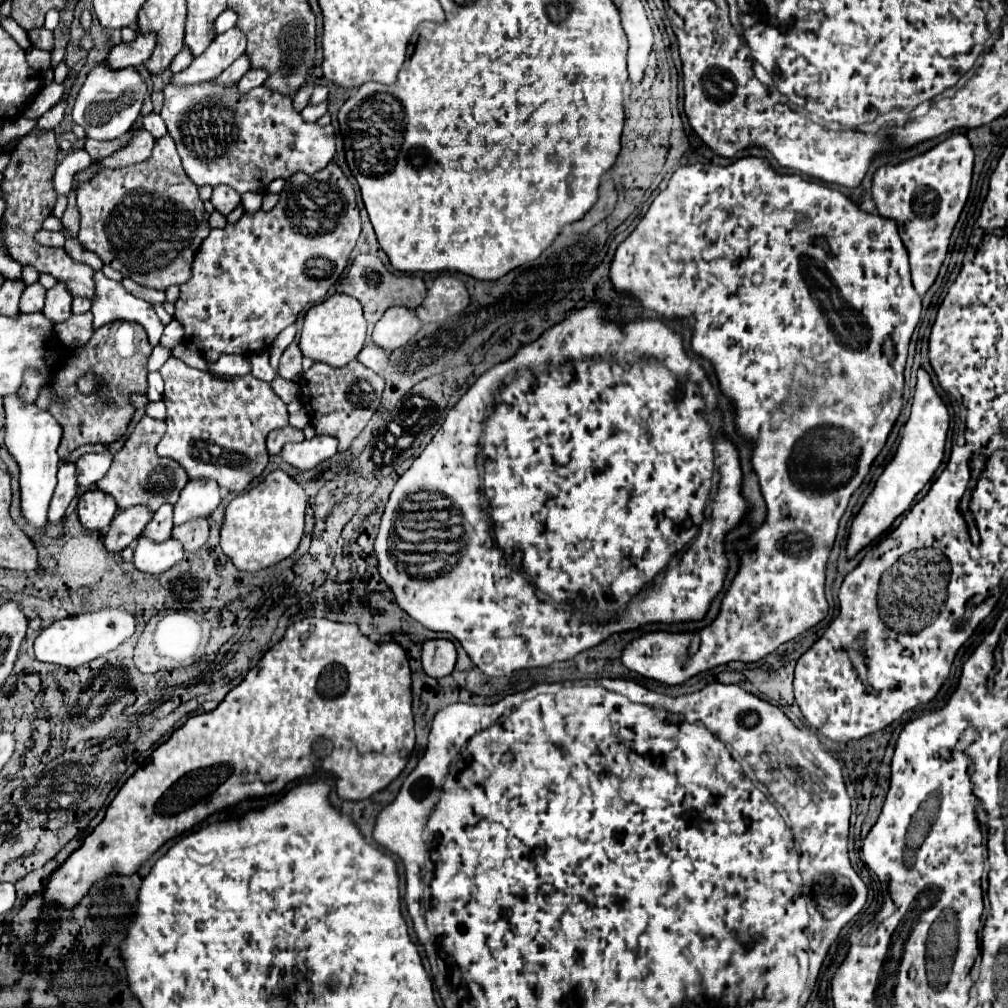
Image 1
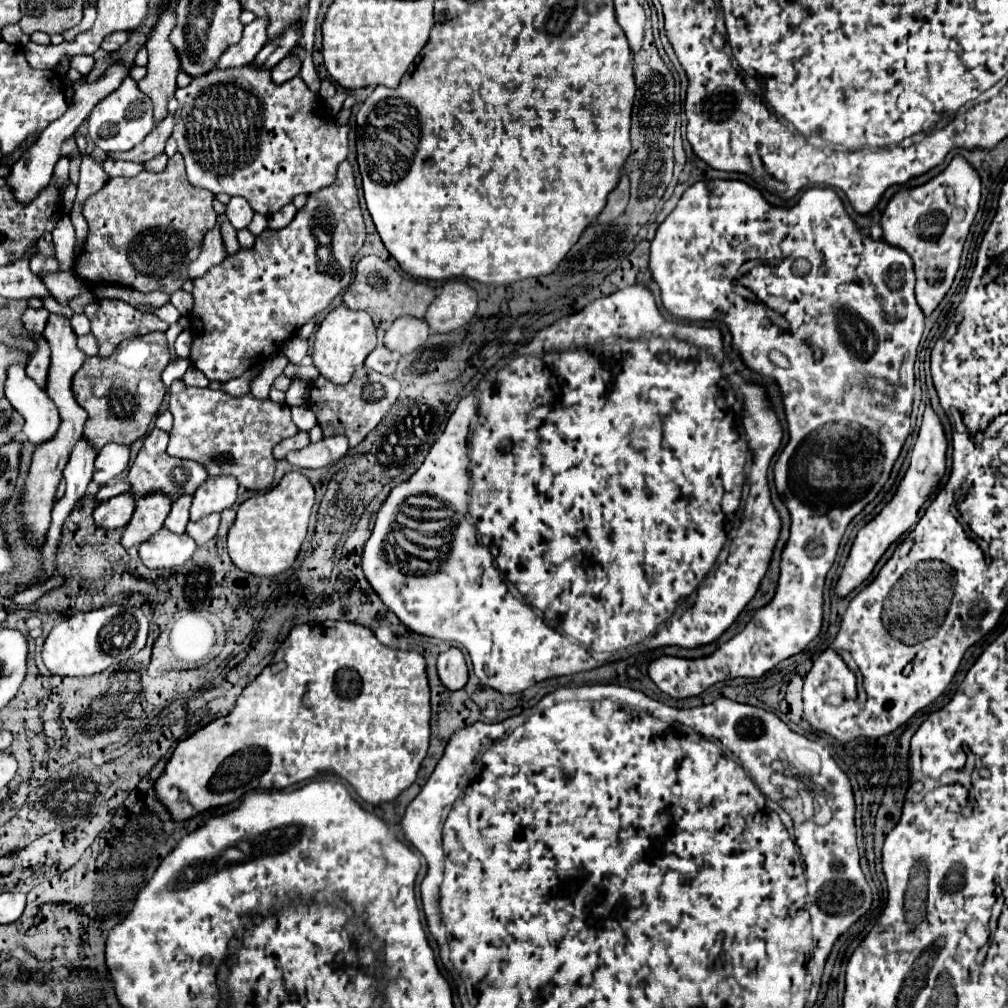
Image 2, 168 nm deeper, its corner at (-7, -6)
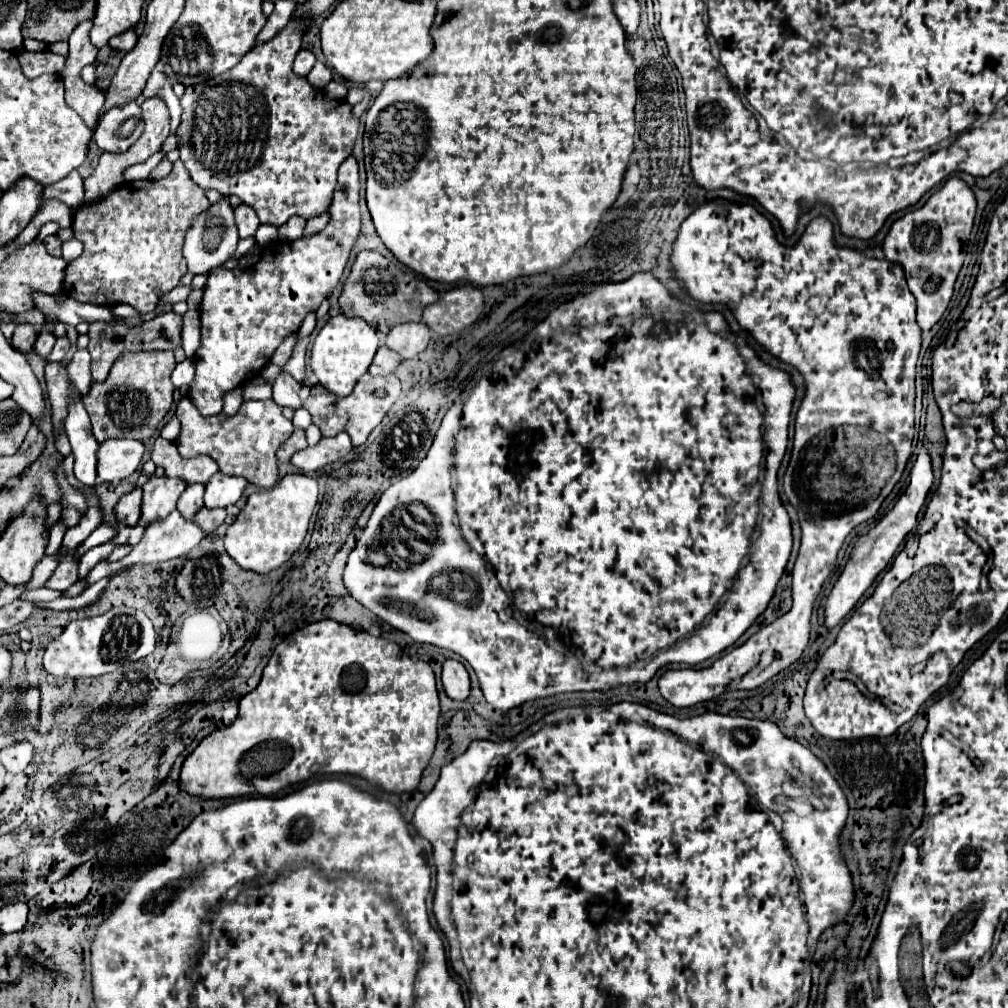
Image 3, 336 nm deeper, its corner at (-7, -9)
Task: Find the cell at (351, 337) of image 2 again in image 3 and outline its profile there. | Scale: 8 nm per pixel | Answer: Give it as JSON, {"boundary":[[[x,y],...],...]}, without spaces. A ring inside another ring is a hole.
{"boundary":[[[338,314],[330,318],[328,324],[316,336],[310,352],[310,366],[318,382],[326,390],[330,390],[336,396],[348,396],[354,390],[358,378],[368,372],[376,350],[378,336],[362,318],[348,318],[344,314]]]}

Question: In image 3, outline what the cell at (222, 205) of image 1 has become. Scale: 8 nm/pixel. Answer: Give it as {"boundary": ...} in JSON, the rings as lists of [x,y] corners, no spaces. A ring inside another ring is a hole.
{"boundary":[[[240,204],[236,210],[236,224],[238,224],[238,232],[240,232],[240,238],[248,238],[248,236],[254,236],[256,234],[256,228],[260,226],[258,218],[256,218],[256,212],[246,206],[246,204]]]}

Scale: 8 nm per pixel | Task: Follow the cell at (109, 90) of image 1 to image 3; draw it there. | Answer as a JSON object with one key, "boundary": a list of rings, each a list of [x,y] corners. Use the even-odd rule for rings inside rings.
{"boundary":[[[130,102],[124,108],[112,108],[110,112],[104,114],[104,118],[98,122],[98,126],[94,130],[94,142],[104,152],[126,152],[140,138],[142,130],[144,130],[142,110],[136,102]]]}

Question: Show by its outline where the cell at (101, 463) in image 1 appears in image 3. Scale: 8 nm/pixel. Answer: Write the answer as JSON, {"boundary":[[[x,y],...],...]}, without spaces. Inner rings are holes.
{"boundary":[[[108,440],[96,452],[98,476],[104,482],[116,482],[132,476],[144,456],[144,442],[140,440]]]}

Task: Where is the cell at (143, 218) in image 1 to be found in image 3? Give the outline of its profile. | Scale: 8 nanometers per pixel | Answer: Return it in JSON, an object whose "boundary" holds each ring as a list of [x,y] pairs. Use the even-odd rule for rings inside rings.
{"boundary":[[[180,160],[174,162],[170,176],[162,180],[138,180],[126,182],[106,198],[94,204],[86,204],[72,218],[74,236],[84,244],[84,252],[78,260],[68,264],[62,292],[78,302],[88,304],[128,304],[140,314],[148,314],[156,308],[160,298],[180,284],[180,278],[186,274],[186,262],[182,256],[184,234],[190,228],[190,222],[196,214],[208,210],[210,202],[204,196],[204,190],[196,186]]]}

